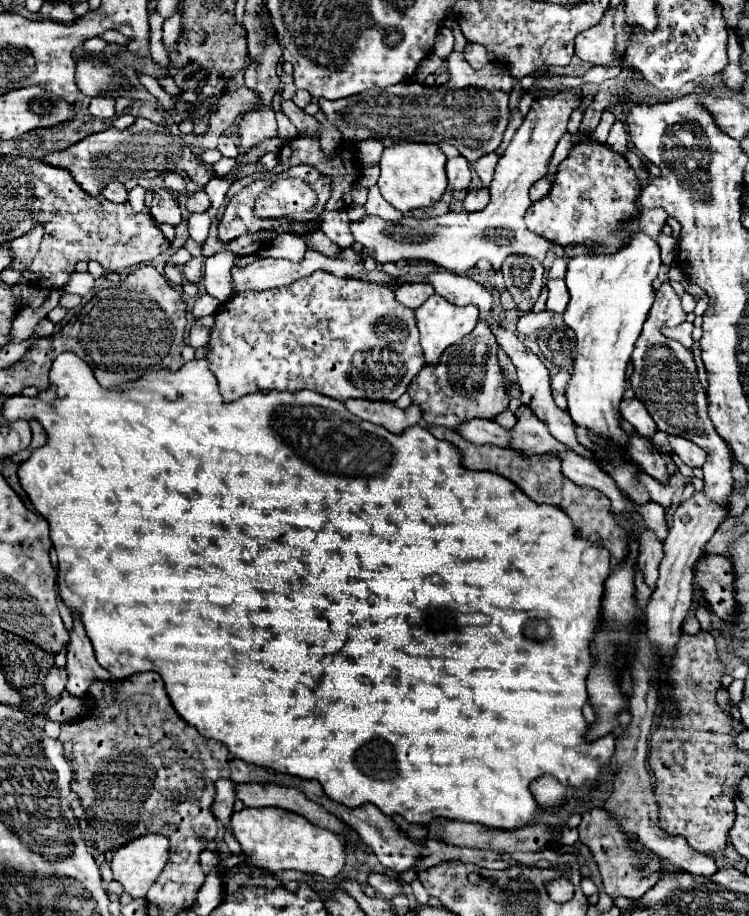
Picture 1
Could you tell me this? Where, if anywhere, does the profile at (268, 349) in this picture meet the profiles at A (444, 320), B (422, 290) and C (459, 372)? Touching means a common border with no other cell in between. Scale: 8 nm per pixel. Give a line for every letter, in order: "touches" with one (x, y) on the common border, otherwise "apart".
A: touches (419, 338)
B: touches (402, 303)
C: touches (414, 377)

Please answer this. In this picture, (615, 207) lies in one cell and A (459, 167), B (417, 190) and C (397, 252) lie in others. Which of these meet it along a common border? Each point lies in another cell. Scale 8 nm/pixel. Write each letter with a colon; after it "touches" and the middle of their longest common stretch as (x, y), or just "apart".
A: apart
B: apart
C: touches (533, 231)

